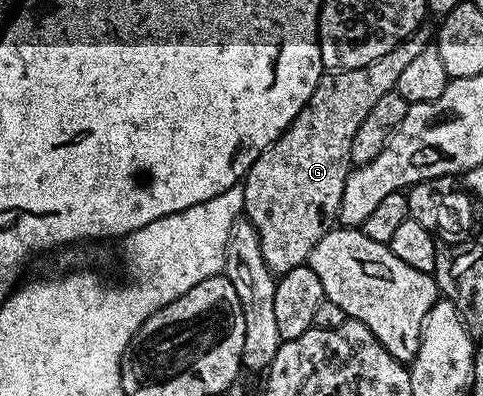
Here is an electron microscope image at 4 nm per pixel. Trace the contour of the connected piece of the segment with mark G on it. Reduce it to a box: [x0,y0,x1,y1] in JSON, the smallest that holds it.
[241,26,433,277]

